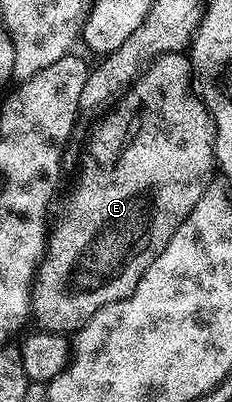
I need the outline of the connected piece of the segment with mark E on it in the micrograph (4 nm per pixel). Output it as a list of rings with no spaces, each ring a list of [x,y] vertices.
[[[180,52],[167,53],[158,56],[145,72],[134,81],[131,87],[116,101],[113,113],[106,118],[98,128],[97,137],[93,140],[93,146],[89,150],[89,157],[85,160],[85,166],[81,170],[81,181],[73,192],[73,216],[81,224],[61,224],[57,233],[50,235],[47,240],[47,251],[37,265],[37,274],[33,278],[33,291],[31,293],[31,316],[38,320],[40,327],[46,332],[60,332],[62,334],[76,333],[77,329],[90,320],[100,308],[111,302],[119,302],[127,298],[135,290],[137,283],[147,274],[147,266],[163,254],[167,242],[171,242],[171,234],[179,230],[181,223],[195,210],[195,202],[203,198],[203,194],[211,187],[215,180],[215,157],[213,155],[213,126],[209,118],[209,112],[205,105],[198,99],[193,91],[191,79],[191,65]]]

